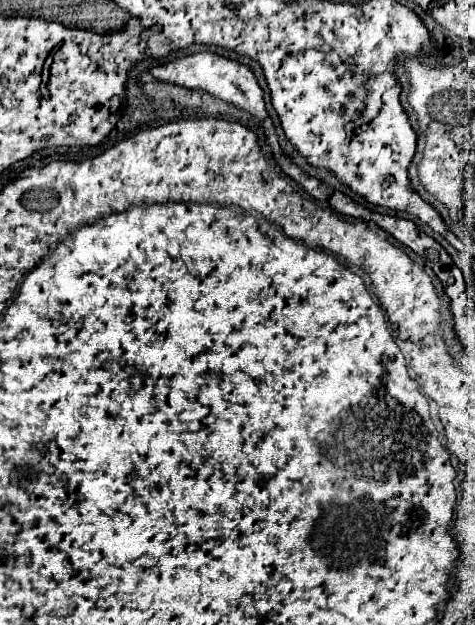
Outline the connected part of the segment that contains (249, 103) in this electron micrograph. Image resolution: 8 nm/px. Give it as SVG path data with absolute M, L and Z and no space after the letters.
M200 51L200 53L192 53L192 55L184 55L180 59L168 61L164 65L154 65L150 67L150 75L154 75L158 81L166 81L166 83L176 83L188 89L202 89L208 91L210 95L228 101L252 115L268 115L266 107L264 107L264 99L262 99L262 89L252 73L252 69L248 65L242 65L238 61L226 59L218 53L212 51Z

